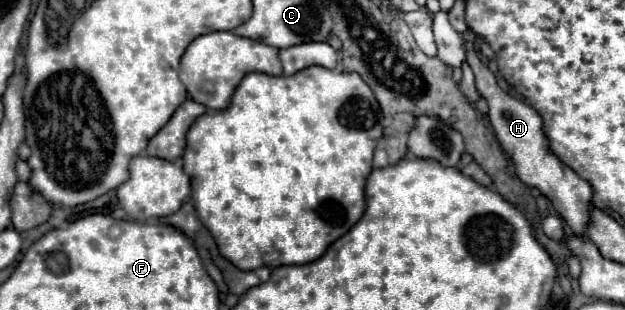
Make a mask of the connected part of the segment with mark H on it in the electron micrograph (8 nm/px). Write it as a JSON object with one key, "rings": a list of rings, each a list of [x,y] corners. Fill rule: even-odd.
{"rings":[[[464,41],[464,51],[466,51],[466,61],[468,61],[468,65],[472,67],[472,71],[476,75],[476,89],[488,101],[488,107],[490,107],[488,119],[494,127],[494,133],[496,133],[500,145],[512,157],[512,161],[516,165],[518,179],[524,181],[526,185],[532,185],[532,187],[540,189],[552,201],[554,209],[566,221],[574,234],[585,234],[590,221],[590,207],[592,207],[592,187],[590,187],[590,183],[580,179],[570,167],[564,167],[564,163],[560,163],[560,159],[556,159],[556,155],[552,155],[548,151],[548,141],[542,133],[540,115],[530,105],[526,105],[524,101],[520,101],[516,97],[510,97],[508,93],[504,93],[498,87],[490,69],[484,63],[480,63],[478,53],[474,51],[474,45]]]}

